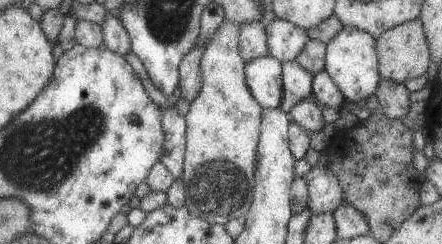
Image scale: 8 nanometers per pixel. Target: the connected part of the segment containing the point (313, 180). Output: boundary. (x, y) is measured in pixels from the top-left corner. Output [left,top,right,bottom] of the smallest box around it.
[305,165,344,214]

